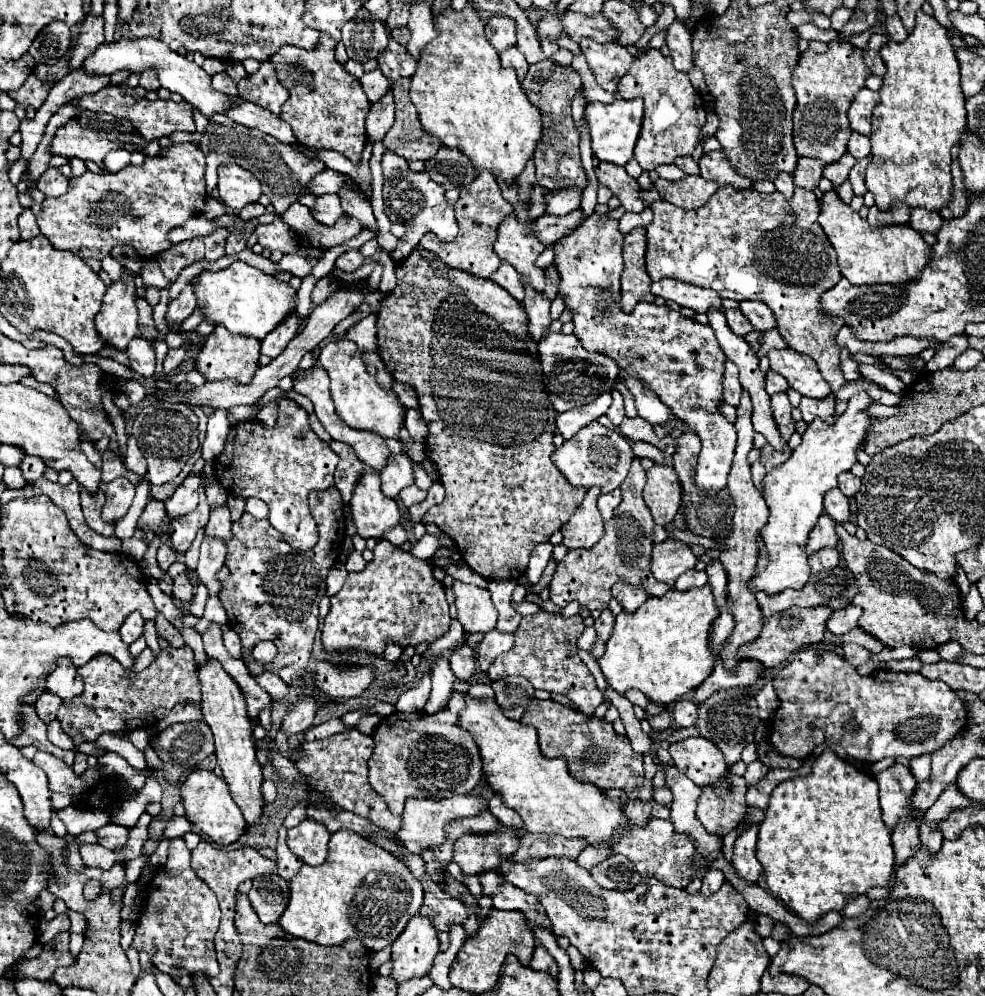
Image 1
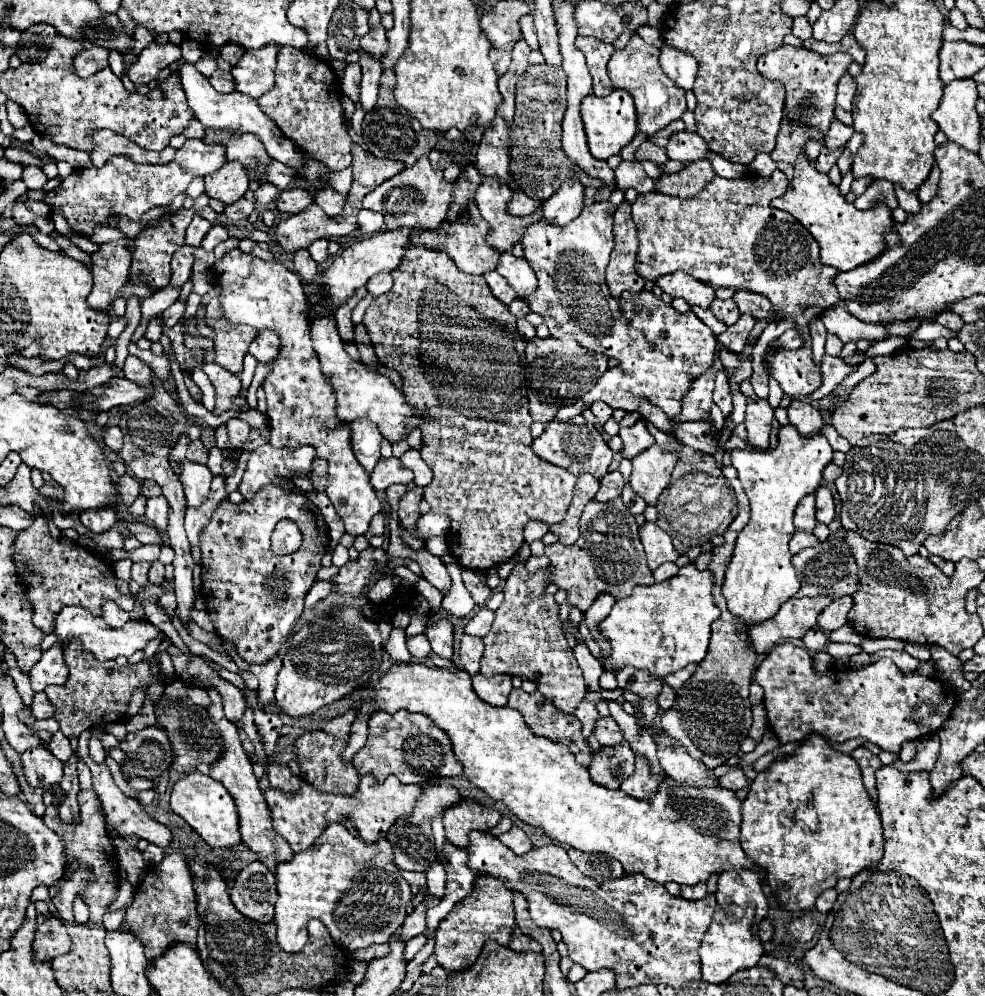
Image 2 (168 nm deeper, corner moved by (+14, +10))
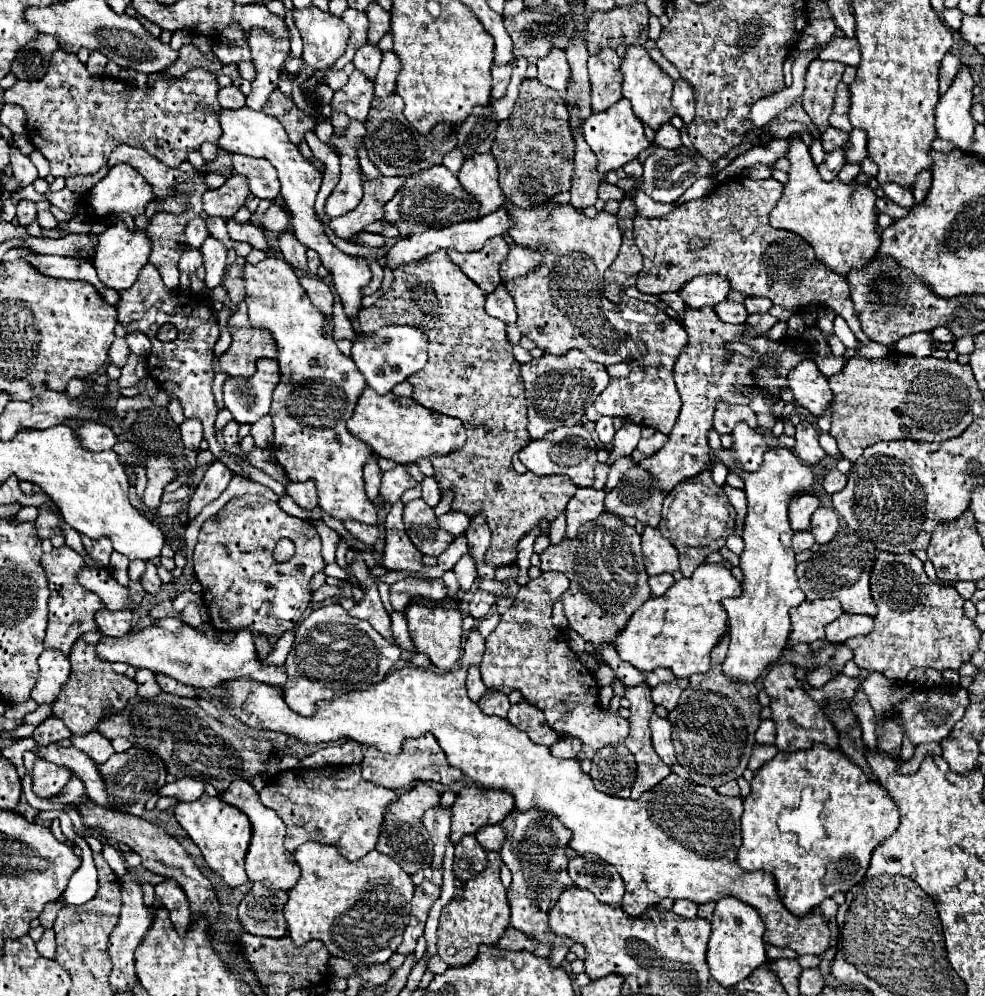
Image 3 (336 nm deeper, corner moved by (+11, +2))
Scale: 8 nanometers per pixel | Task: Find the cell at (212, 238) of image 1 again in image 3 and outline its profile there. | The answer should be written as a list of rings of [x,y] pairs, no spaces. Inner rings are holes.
[[[198,216],[198,218],[194,218],[192,222],[188,222],[188,224],[186,224],[184,234],[186,234],[186,242],[188,242],[190,246],[200,248],[200,244],[202,244],[202,242],[208,238],[206,222],[204,222],[200,216]]]

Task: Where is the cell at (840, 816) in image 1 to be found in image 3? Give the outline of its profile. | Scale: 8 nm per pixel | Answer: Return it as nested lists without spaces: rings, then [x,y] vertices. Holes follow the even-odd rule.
[[[814,744],[810,750],[798,750],[798,752],[778,752],[770,762],[762,764],[750,782],[752,790],[744,798],[744,812],[742,812],[742,846],[738,848],[738,864],[746,872],[764,870],[770,872],[776,878],[778,894],[782,904],[796,916],[808,914],[812,908],[820,906],[824,898],[834,896],[836,892],[848,892],[852,886],[856,886],[870,864],[870,856],[874,848],[888,836],[892,836],[898,828],[898,806],[888,796],[888,792],[880,786],[876,780],[868,780],[862,768],[852,764],[848,756],[844,756],[842,750],[832,750],[824,744]],[[804,786],[812,786],[814,798],[824,802],[822,822],[826,828],[826,838],[820,838],[820,856],[812,854],[810,850],[804,850],[798,844],[798,836],[794,832],[780,832],[776,826],[778,816],[786,808],[796,808],[800,804],[800,792]]]

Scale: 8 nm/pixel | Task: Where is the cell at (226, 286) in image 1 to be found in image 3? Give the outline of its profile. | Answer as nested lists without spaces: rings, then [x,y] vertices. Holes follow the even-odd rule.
[[[268,256],[266,260],[258,262],[256,266],[244,264],[244,284],[246,284],[246,304],[248,304],[248,316],[250,324],[254,328],[266,328],[278,344],[280,354],[280,382],[274,390],[274,400],[270,406],[270,416],[274,424],[274,444],[272,452],[278,460],[278,464],[286,470],[288,478],[292,482],[316,482],[318,492],[318,506],[328,512],[330,516],[338,520],[358,520],[362,524],[376,524],[376,508],[368,500],[364,492],[364,480],[362,480],[362,468],[372,452],[368,444],[356,440],[344,426],[346,420],[332,418],[332,428],[316,428],[316,412],[354,412],[356,400],[360,398],[360,392],[368,384],[364,384],[364,376],[360,376],[360,370],[356,364],[352,364],[352,358],[342,354],[336,348],[336,340],[332,336],[324,336],[324,314],[308,300],[308,294],[298,282],[298,276],[288,266],[288,262],[280,256]]]

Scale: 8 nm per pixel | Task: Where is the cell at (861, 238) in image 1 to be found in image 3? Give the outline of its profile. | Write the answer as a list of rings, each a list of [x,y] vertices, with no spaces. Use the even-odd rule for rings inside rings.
[[[794,132],[786,152],[790,160],[788,180],[778,204],[770,212],[770,226],[800,234],[832,272],[846,276],[850,268],[868,264],[880,248],[880,234],[876,232],[876,194],[866,184],[844,184],[838,178],[824,182],[808,152],[808,146]]]

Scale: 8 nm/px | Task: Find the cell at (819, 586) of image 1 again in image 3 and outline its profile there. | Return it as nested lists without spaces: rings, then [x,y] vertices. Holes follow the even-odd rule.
[[[838,532],[834,540],[820,546],[820,550],[816,550],[810,560],[798,564],[796,576],[808,602],[818,598],[838,598],[844,612],[876,616],[876,604],[870,596],[870,572],[874,562],[876,548],[872,542],[860,540],[860,536],[850,532]]]

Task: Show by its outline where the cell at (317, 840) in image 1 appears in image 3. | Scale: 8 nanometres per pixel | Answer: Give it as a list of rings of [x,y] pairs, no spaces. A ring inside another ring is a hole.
[[[360,764],[294,768],[268,778],[258,796],[264,806],[272,808],[284,820],[284,846],[288,852],[294,852],[300,844],[310,840],[326,846],[336,846],[348,860],[358,860],[374,850],[386,808],[390,800],[396,798],[396,794],[394,790],[366,782],[360,770]]]

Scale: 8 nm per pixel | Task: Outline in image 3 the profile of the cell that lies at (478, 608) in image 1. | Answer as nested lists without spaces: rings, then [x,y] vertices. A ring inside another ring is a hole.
[[[398,500],[386,522],[384,522],[384,530],[386,530],[386,546],[384,546],[384,554],[382,554],[382,564],[388,570],[422,570],[422,554],[414,548],[414,544],[410,542],[410,538],[404,532],[404,522],[402,522],[402,508],[404,504]]]

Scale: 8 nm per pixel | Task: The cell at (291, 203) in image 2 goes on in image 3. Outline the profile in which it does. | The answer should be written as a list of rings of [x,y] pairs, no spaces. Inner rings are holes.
[[[274,202],[274,204],[258,218],[258,224],[260,224],[260,228],[264,228],[264,230],[270,230],[270,232],[280,234],[280,232],[284,232],[284,230],[288,228],[288,224],[290,224],[288,212],[284,210],[284,206],[280,206],[280,204]]]

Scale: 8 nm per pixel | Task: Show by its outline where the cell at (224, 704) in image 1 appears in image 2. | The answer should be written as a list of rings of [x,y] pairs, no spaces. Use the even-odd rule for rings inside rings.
[[[207,688],[207,694],[211,698],[211,704],[205,710],[207,710],[211,722],[221,732],[221,740],[223,740],[221,760],[217,760],[217,764],[211,764],[211,776],[215,780],[219,780],[227,788],[227,792],[231,794],[231,798],[235,800],[243,842],[247,844],[247,848],[251,848],[253,852],[257,852],[259,860],[265,866],[269,866],[269,870],[273,870],[275,864],[285,862],[285,860],[291,860],[293,852],[291,852],[287,840],[281,838],[281,836],[277,836],[275,830],[273,830],[273,826],[271,826],[271,812],[269,812],[269,806],[267,806],[265,798],[263,798],[263,794],[261,794],[261,790],[257,786],[257,778],[255,778],[255,774],[251,770],[249,754],[241,746],[241,740],[239,740],[239,734],[237,734],[239,728],[225,718],[225,714],[223,714],[223,702],[221,702],[219,692],[215,692],[215,688]]]

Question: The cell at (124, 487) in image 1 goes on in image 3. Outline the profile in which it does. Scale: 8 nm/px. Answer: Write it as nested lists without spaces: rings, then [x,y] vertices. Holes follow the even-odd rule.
[[[82,536],[82,544],[84,544],[84,550],[86,554],[92,558],[92,562],[100,568],[106,568],[108,566],[108,560],[110,560],[110,554],[112,554],[112,542],[102,538],[102,540],[88,540],[86,536]]]

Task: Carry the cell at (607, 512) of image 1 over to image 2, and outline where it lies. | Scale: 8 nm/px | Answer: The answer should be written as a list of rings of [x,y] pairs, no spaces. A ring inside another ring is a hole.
[[[609,472],[607,476],[601,478],[601,482],[599,482],[599,492],[597,492],[595,500],[607,502],[607,500],[613,500],[613,498],[621,496],[623,486],[625,486],[625,478],[621,476],[621,472]]]

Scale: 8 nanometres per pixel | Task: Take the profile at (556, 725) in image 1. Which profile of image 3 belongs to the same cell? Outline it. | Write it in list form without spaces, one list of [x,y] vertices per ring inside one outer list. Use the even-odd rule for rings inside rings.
[[[522,700],[510,708],[508,722],[514,724],[518,730],[526,732],[528,738],[532,738],[536,744],[552,746],[554,742],[560,740],[560,736],[550,726],[546,726],[544,714],[540,714],[540,710],[534,708],[532,704],[528,704],[526,700]]]

